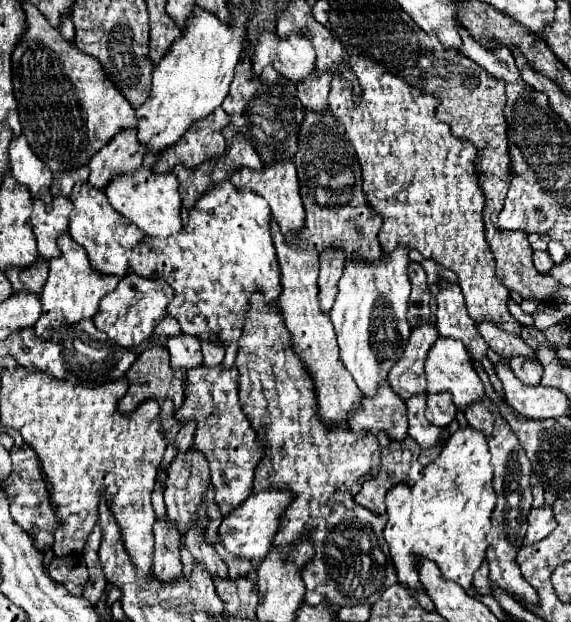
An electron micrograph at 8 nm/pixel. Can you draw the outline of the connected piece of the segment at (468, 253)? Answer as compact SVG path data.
M348 48L346 52L350 56L350 66L360 80L362 98L356 104L352 94L352 84L346 78L334 74L330 84L328 106L330 106L330 112L344 124L346 134L352 146L356 148L356 154L362 166L366 198L370 200L372 208L384 216L382 228L378 234L380 246L384 248L384 252L392 252L396 246L406 244L408 248L416 248L424 258L432 258L444 268L452 268L460 278L460 288L464 292L466 306L474 322L490 320L502 330L520 334L520 324L508 312L508 306L506 306L510 292L496 276L494 258L484 236L482 208L486 204L486 198L482 188L478 186L478 174L474 166L476 148L470 142L454 138L450 134L450 128L436 118L436 108L438 108L436 96L430 96L418 88L412 88L400 76L386 72L386 68L376 64L376 60L358 56L352 48Z

